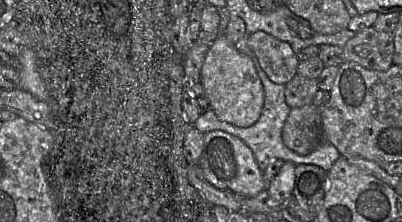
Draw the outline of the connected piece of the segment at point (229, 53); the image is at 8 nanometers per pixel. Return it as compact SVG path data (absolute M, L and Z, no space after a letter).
M220 34L209 45L201 70L201 84L210 109L218 119L238 127L250 127L260 118L264 106L263 84L250 57L240 53L225 34Z

